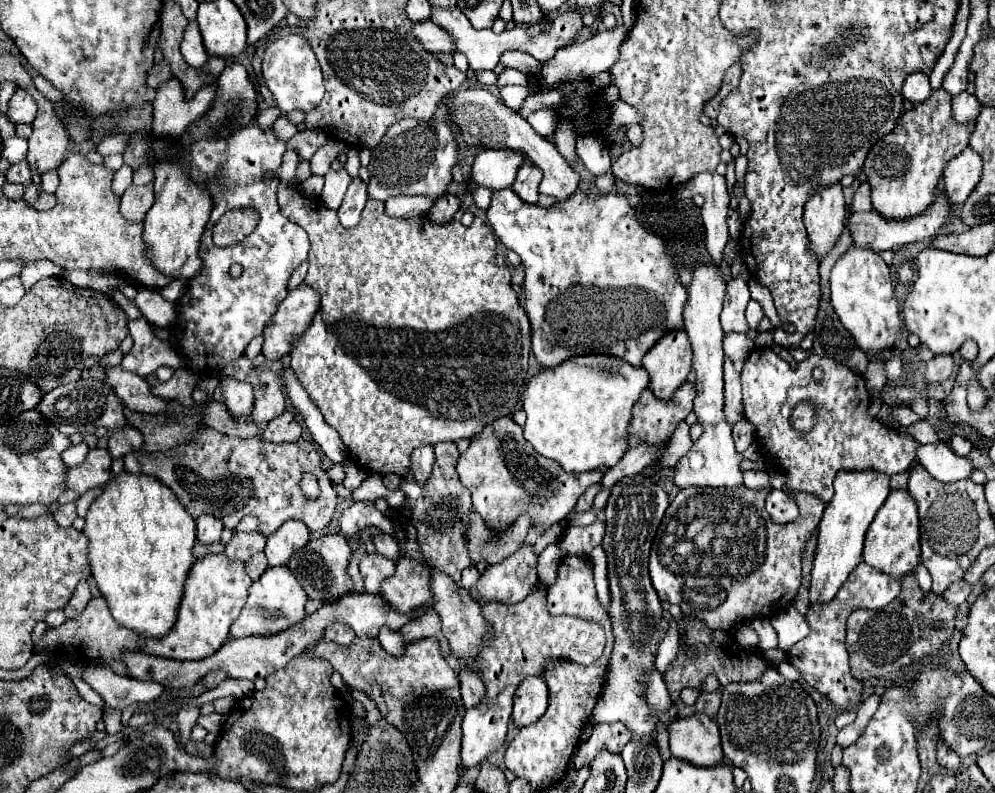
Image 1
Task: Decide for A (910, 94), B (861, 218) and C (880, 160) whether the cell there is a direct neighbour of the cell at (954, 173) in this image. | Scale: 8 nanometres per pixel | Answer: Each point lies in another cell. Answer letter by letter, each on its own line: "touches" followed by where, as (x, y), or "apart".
A: apart
B: touches (949, 198)
C: touches (949, 161)

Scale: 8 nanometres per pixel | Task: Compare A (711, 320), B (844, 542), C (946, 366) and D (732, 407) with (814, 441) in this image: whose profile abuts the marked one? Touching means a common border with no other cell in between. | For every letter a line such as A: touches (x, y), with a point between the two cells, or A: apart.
A: touches (759, 447)
B: touches (853, 471)
C: apart
D: touches (742, 396)

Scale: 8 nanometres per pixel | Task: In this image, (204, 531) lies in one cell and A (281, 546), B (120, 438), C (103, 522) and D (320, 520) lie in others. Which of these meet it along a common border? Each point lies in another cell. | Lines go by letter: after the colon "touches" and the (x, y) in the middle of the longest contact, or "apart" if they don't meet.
A: apart
B: apart
C: touches (196, 529)
D: touches (213, 515)

